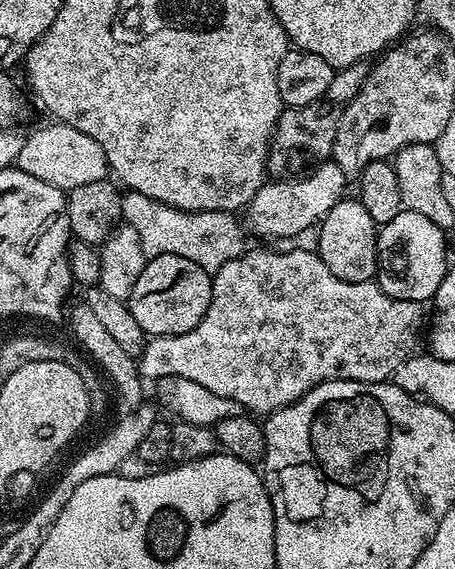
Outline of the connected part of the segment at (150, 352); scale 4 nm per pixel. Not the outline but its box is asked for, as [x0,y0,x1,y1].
[137,247,425,415]

